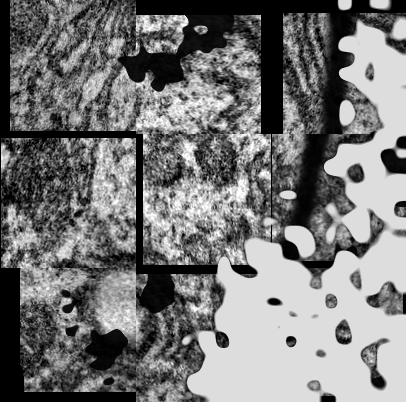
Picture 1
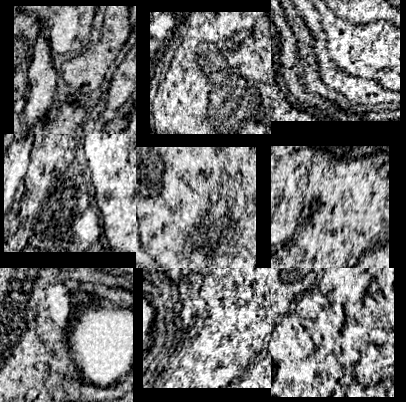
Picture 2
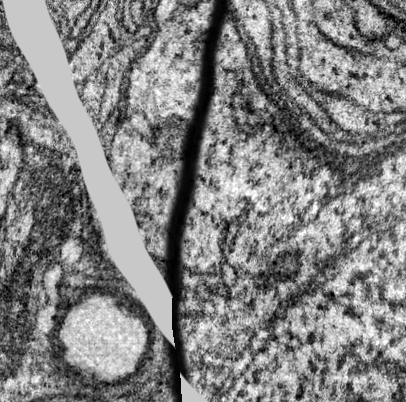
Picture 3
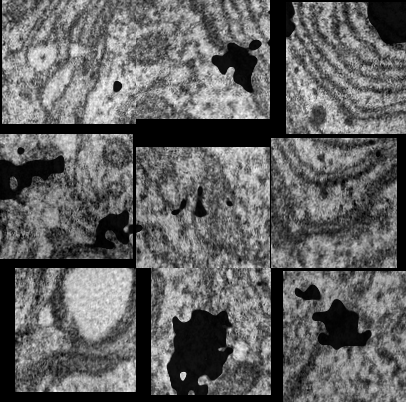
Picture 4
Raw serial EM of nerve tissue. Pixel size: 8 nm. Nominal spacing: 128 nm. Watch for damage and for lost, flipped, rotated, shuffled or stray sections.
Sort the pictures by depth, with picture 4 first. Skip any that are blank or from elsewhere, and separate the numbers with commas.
4, 1, 3, 2

